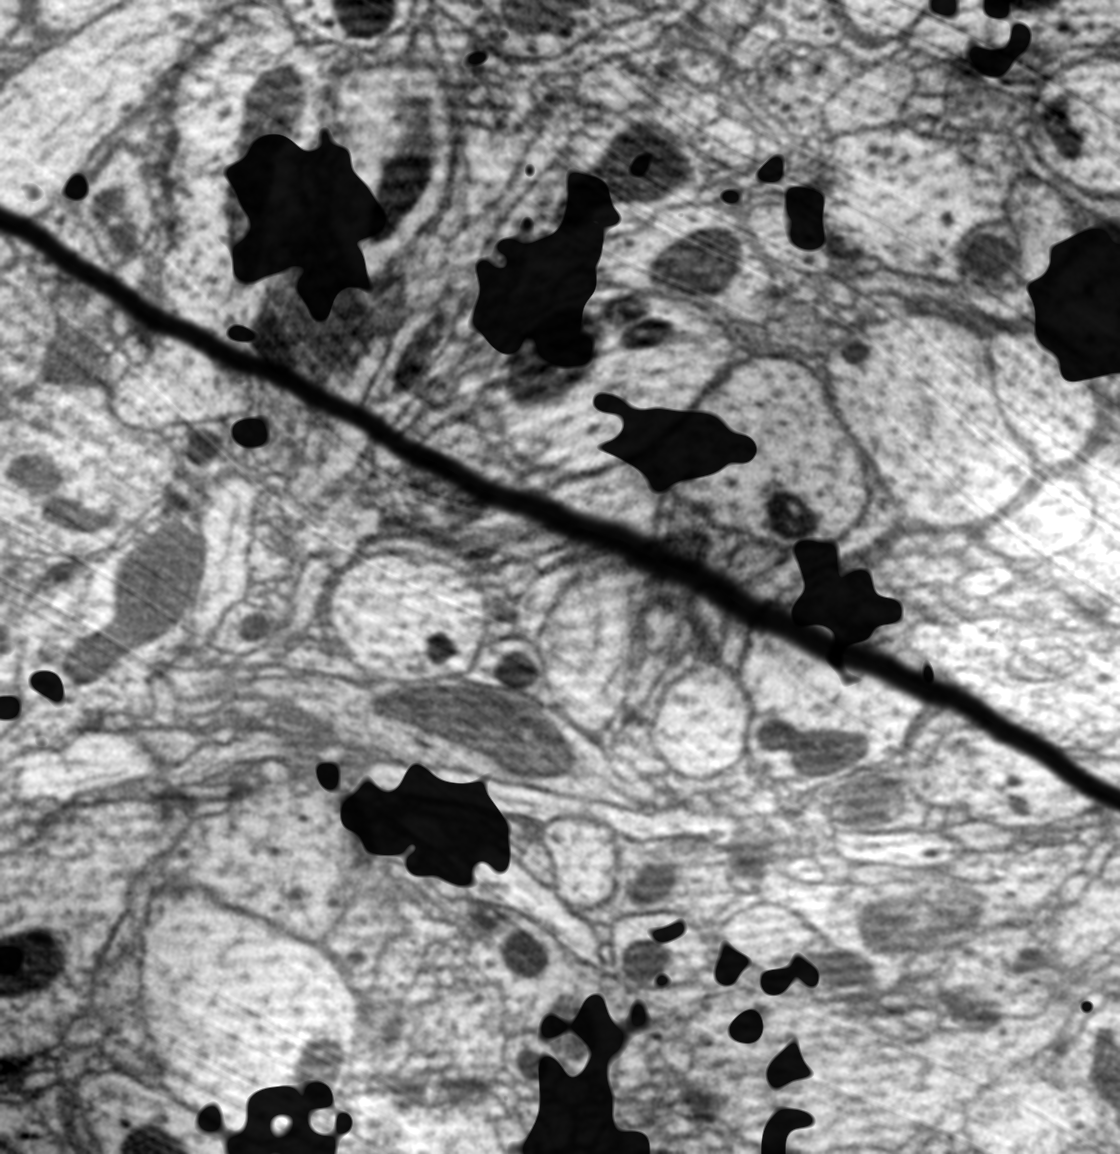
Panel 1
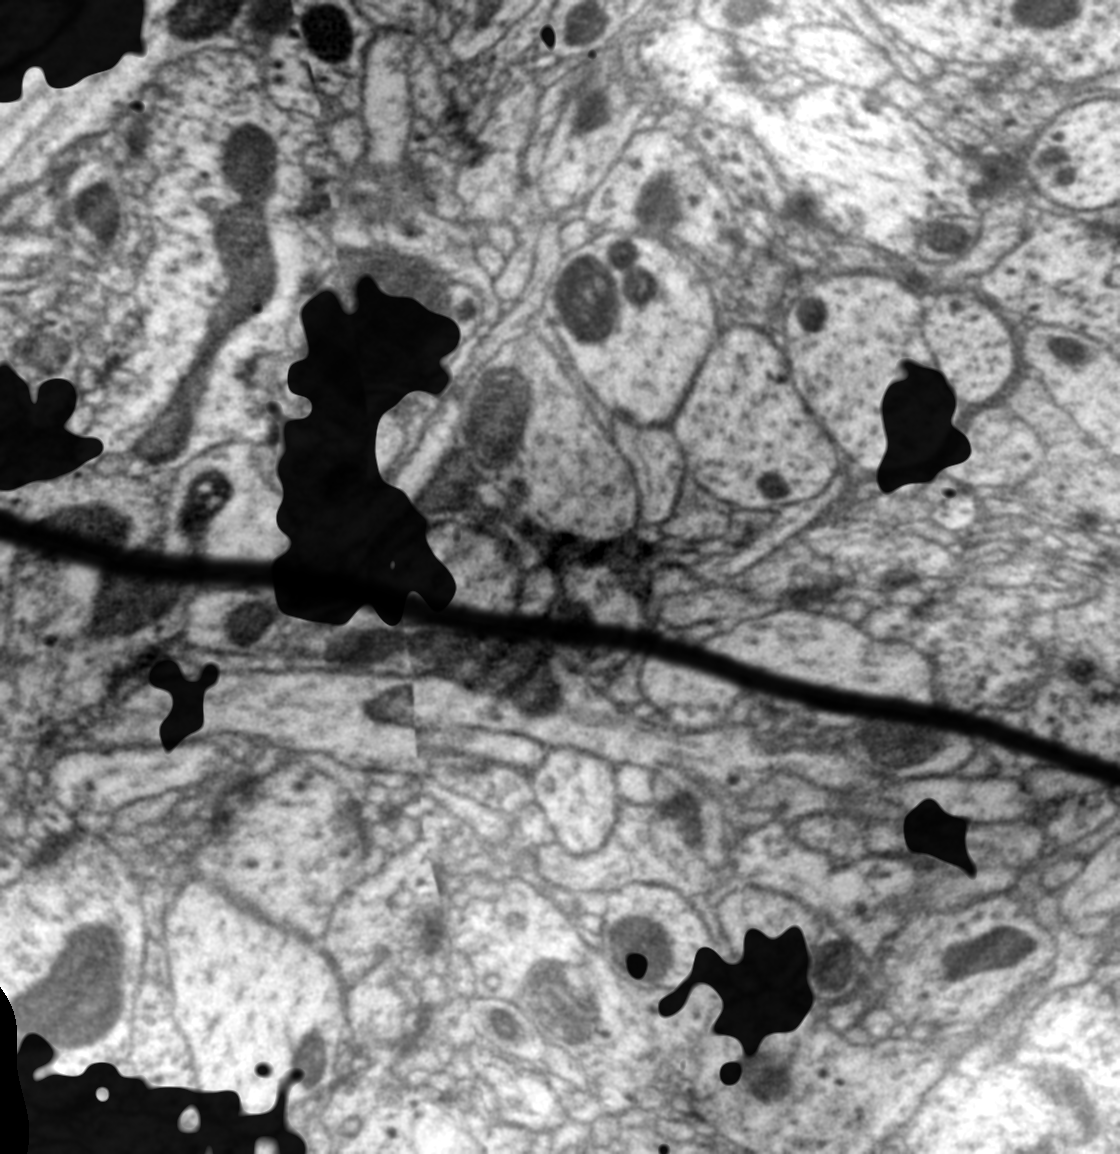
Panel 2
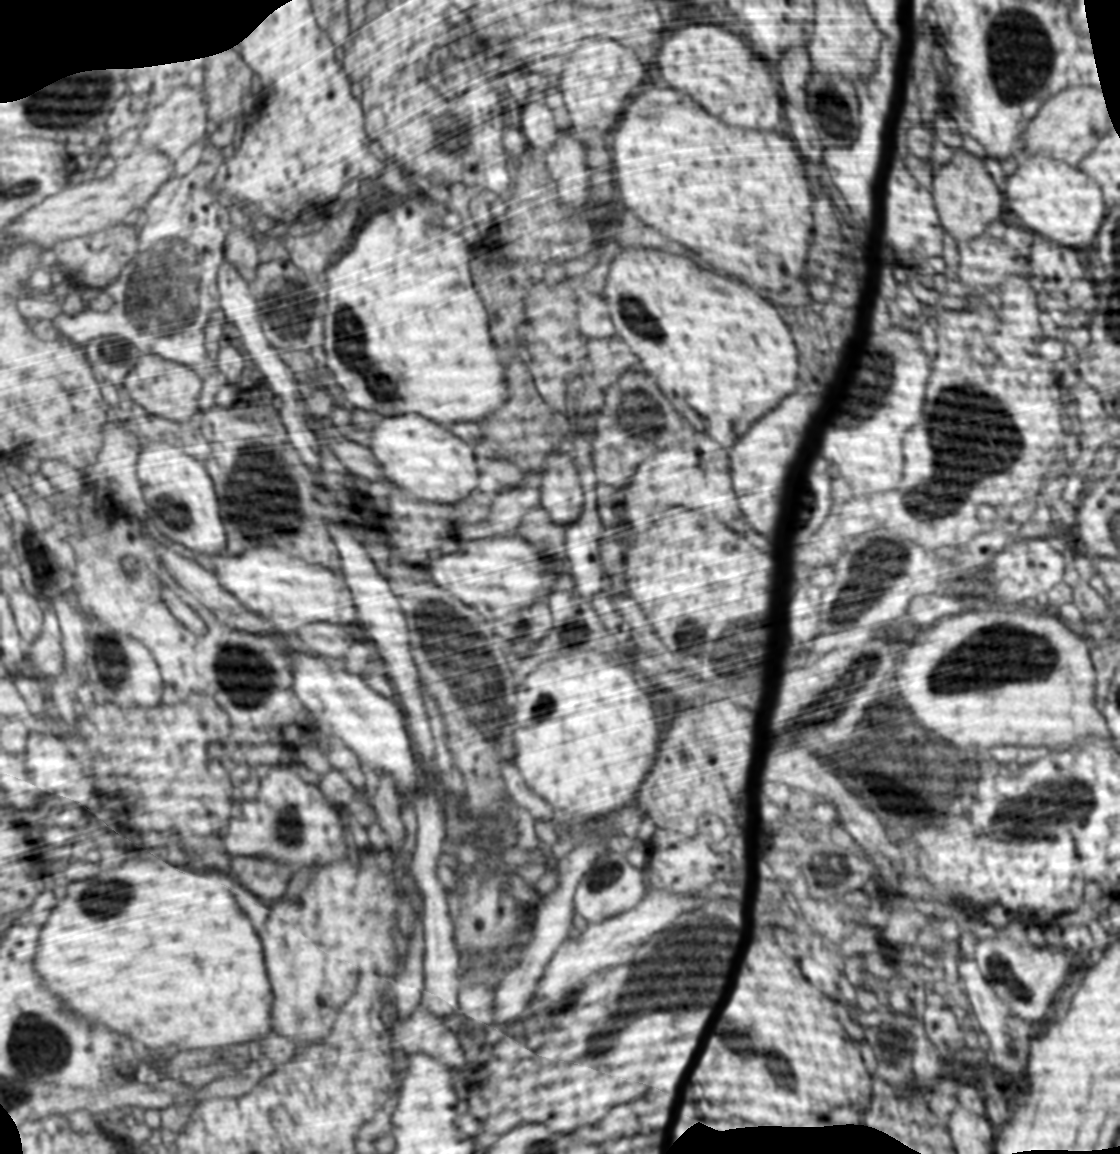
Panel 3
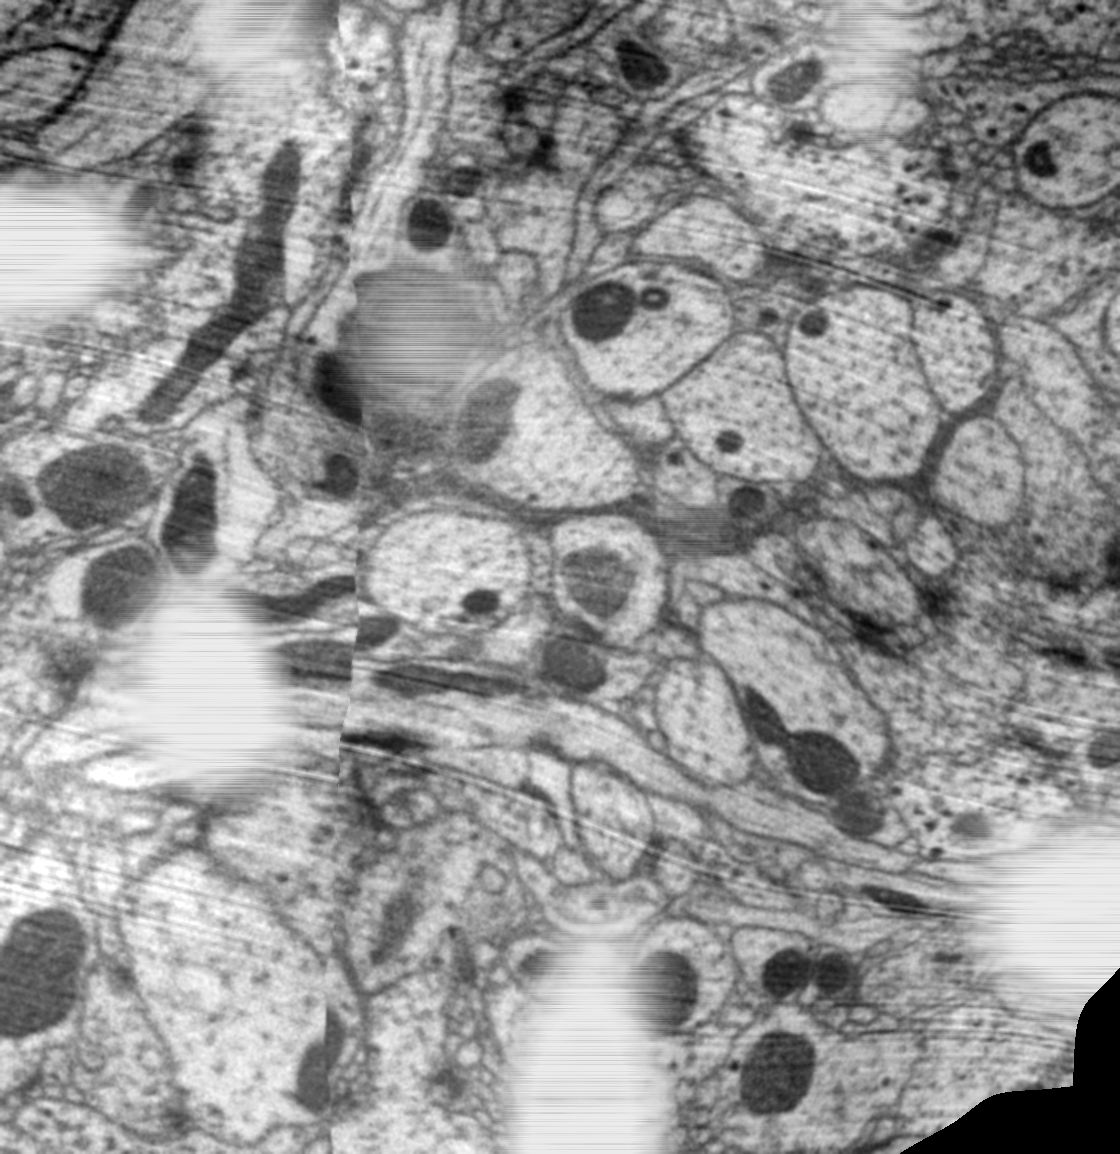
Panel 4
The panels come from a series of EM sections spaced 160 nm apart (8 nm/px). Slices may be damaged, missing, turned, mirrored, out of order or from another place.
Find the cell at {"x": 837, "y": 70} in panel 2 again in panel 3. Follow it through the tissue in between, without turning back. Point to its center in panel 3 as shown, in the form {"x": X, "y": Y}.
{"x": 965, "y": 196}

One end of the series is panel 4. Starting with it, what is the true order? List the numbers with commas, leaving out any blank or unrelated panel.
4, 2, 1, 3

